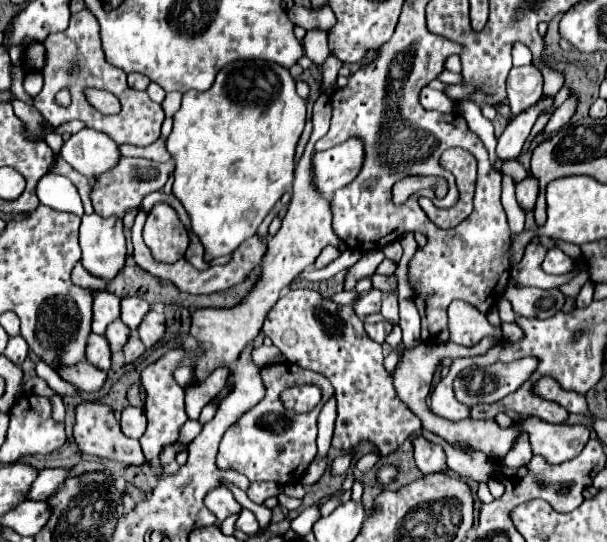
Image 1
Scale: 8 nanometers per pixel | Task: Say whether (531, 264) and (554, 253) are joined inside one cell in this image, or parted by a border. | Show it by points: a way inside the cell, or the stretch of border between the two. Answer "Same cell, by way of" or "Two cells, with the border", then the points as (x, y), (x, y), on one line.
Two cells, with the border (550, 250), (547, 252), (542, 263), (542, 269), (547, 274), (569, 274), (573, 272), (578, 264)

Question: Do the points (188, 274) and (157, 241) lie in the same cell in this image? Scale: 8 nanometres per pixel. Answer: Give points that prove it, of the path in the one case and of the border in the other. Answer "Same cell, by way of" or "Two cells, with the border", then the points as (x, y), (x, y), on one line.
Two cells, with the border (147, 214), (142, 237), (145, 244), (149, 247), (153, 258), (165, 264), (174, 264), (185, 257)

